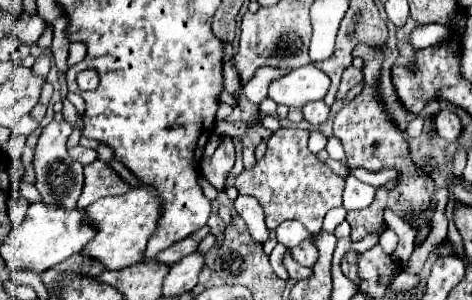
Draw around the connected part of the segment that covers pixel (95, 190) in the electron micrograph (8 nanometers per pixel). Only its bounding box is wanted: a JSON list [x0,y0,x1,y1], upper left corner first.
[78,160,130,208]

